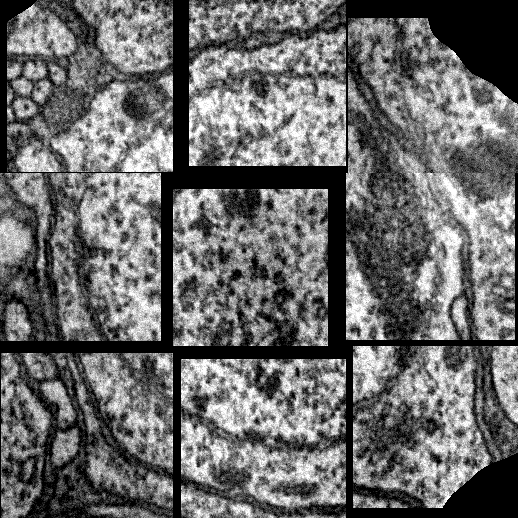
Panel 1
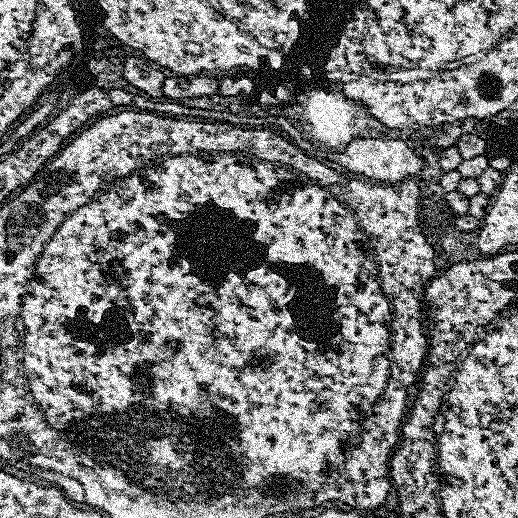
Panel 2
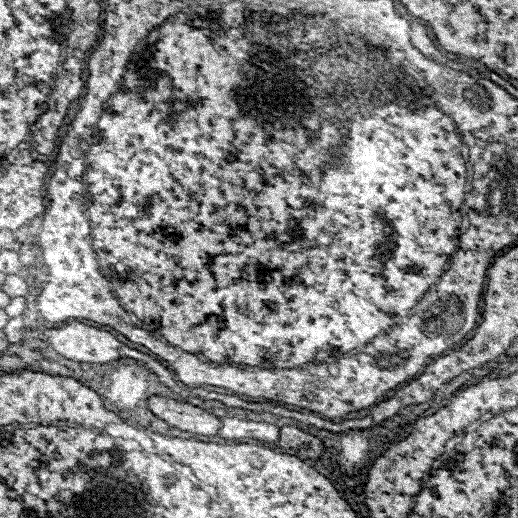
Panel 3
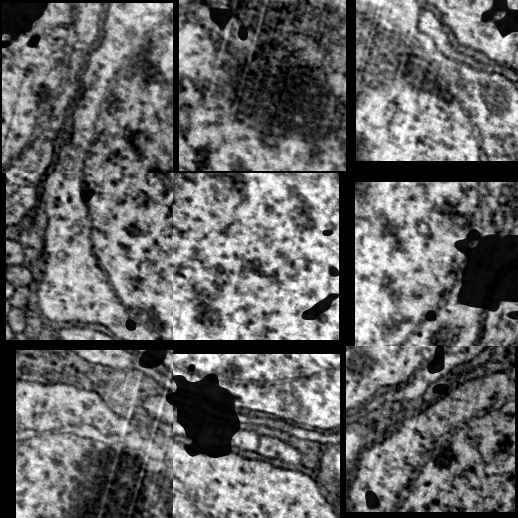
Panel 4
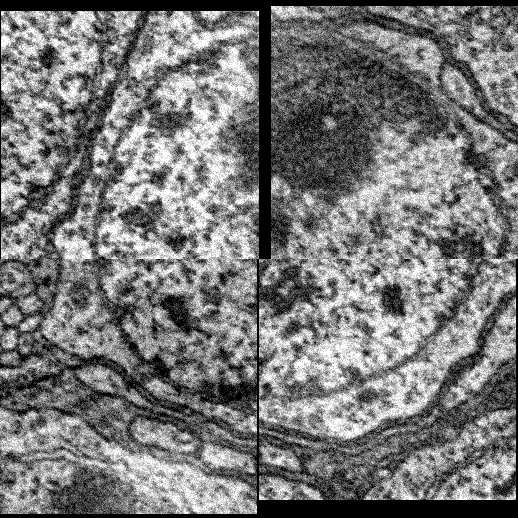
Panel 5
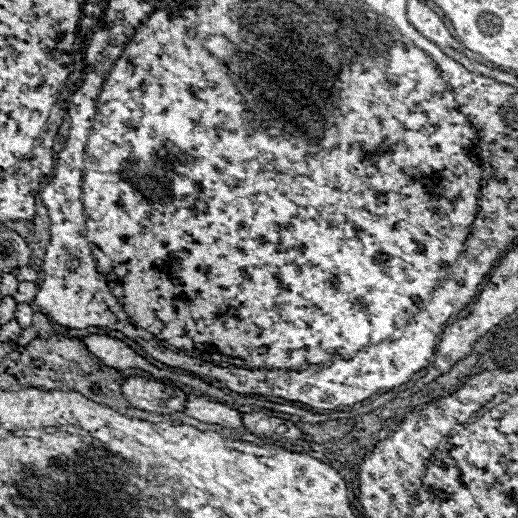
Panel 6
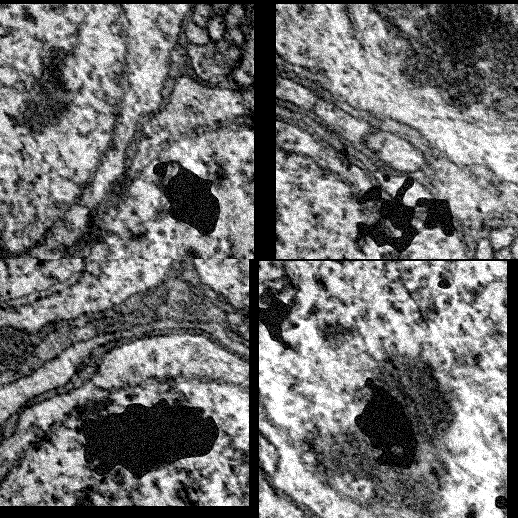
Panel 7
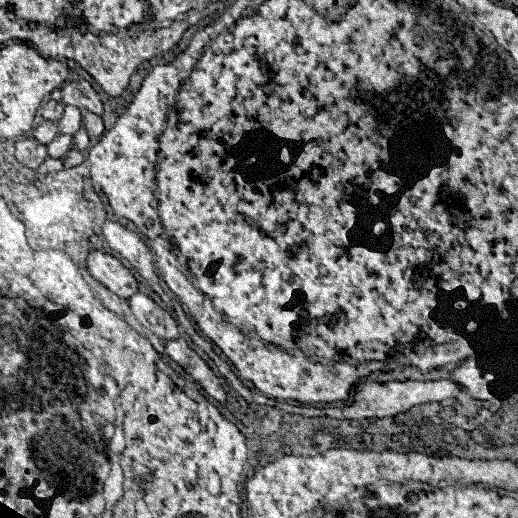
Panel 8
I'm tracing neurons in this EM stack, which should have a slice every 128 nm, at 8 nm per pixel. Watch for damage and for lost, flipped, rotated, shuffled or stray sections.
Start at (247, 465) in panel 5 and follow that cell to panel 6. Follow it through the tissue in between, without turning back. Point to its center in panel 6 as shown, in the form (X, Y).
(199, 408)

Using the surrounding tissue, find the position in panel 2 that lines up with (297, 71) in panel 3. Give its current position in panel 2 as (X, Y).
(194, 451)

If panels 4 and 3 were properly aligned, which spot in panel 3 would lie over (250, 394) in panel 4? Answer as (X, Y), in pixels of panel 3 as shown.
(262, 382)

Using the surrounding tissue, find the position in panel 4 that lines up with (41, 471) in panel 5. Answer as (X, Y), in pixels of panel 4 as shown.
(51, 448)

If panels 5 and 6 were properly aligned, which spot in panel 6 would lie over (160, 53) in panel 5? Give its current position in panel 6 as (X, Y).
(136, 4)

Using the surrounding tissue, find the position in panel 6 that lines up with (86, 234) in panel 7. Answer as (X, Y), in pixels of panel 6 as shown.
(87, 49)

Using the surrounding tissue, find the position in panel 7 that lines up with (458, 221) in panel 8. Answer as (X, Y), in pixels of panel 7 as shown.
(325, 315)

